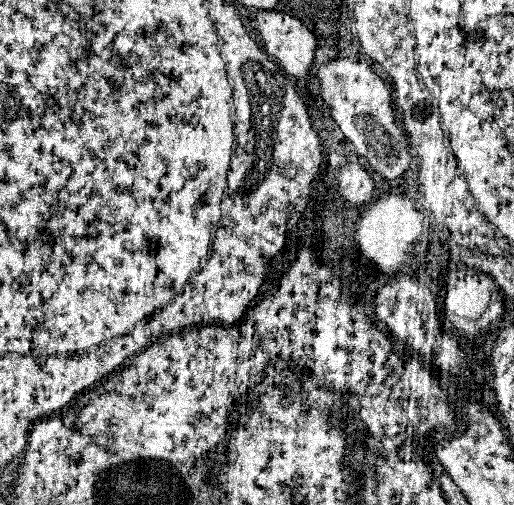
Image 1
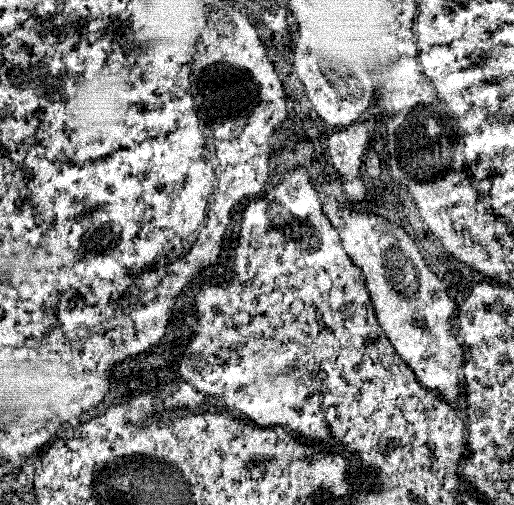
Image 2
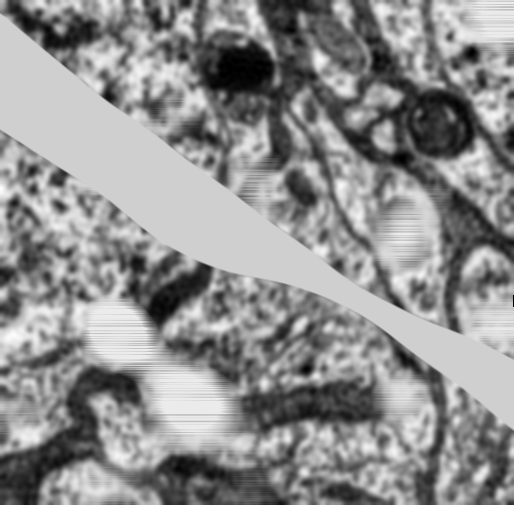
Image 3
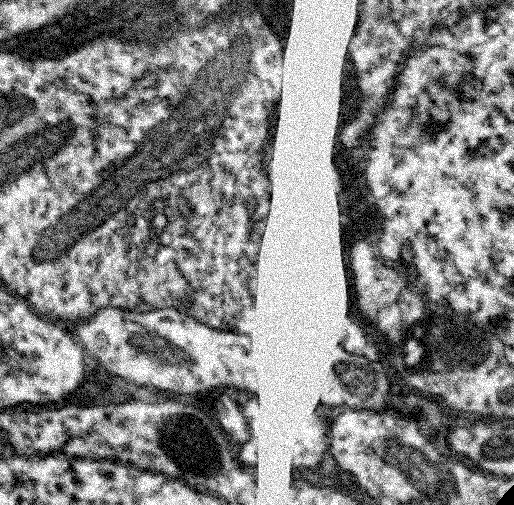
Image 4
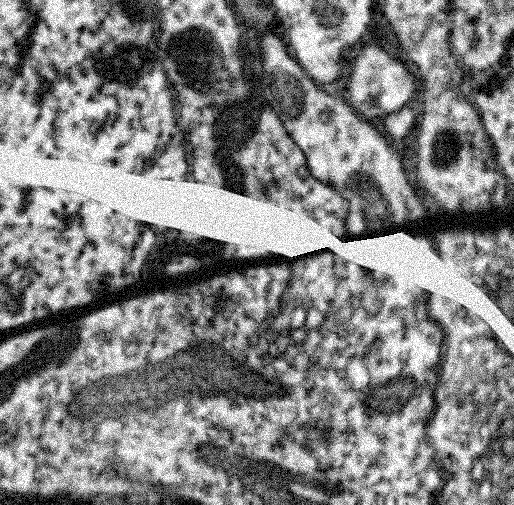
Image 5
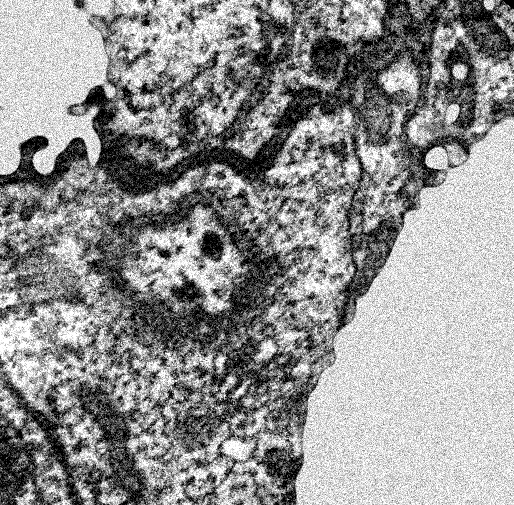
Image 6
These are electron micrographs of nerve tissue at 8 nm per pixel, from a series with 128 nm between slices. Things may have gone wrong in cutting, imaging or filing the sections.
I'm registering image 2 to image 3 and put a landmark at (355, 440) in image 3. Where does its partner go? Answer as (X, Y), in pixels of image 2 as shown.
(368, 418)

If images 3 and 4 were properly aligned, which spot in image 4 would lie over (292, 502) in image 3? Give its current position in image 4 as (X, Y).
(45, 122)

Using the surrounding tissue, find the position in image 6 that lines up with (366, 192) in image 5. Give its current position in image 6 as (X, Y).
(374, 265)

